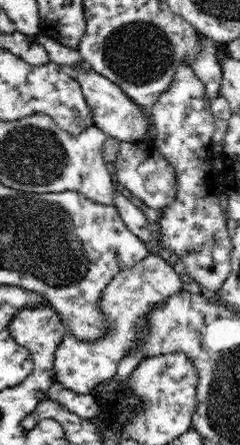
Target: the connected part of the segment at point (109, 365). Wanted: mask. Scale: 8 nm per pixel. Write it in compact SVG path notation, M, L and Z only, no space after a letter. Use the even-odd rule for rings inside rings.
M150 254L135 266L119 271L104 287L96 303L107 322L105 331L92 340L81 340L67 328L54 355L56 381L75 394L91 394L99 385L109 382L115 377L117 366L123 358L145 347L145 337L152 333L149 313L182 291L181 277L164 254Z

